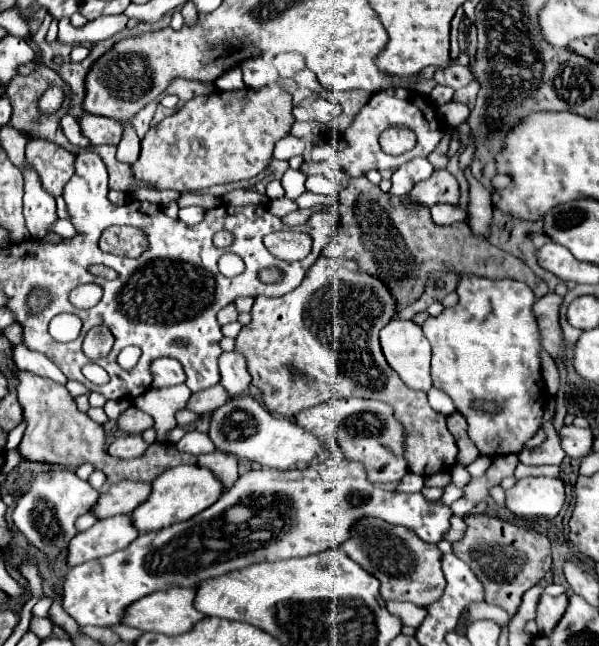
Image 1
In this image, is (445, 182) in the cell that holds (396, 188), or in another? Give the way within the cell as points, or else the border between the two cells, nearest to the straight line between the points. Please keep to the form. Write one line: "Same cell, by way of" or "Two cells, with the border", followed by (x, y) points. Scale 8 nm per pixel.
Two cells, with the border (406, 196), (417, 183), (428, 179), (433, 174), (434, 169)

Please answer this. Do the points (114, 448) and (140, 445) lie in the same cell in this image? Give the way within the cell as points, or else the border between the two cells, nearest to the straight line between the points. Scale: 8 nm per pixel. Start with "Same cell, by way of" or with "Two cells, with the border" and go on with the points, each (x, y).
Same cell, by way of (126, 445)

